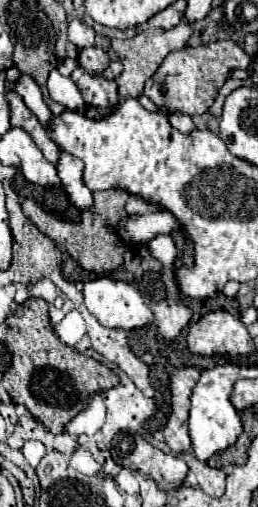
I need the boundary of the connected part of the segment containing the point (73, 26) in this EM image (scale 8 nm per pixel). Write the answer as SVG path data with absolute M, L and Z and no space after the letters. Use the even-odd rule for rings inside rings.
M75 18L69 22L69 40L81 50L95 46L95 30L91 26L85 26L83 20Z

